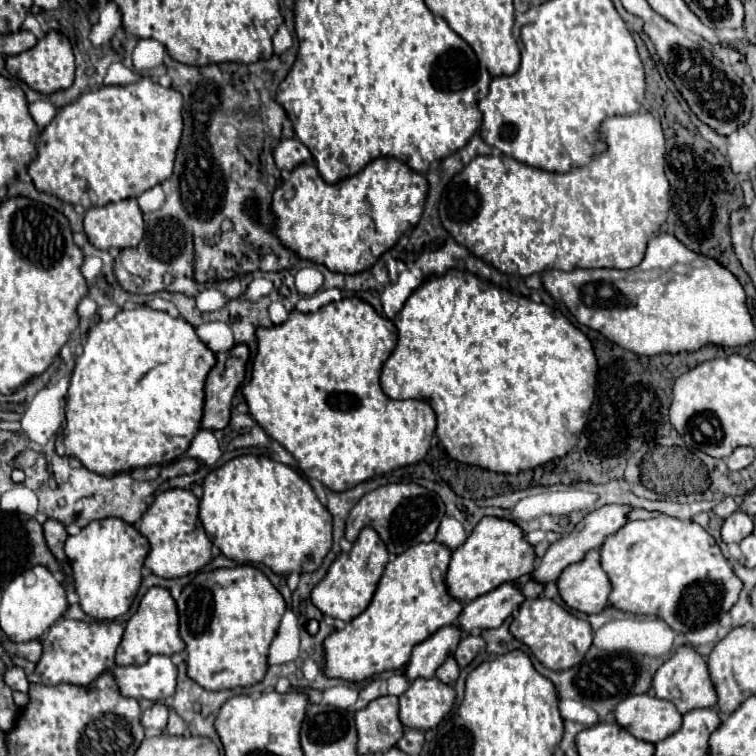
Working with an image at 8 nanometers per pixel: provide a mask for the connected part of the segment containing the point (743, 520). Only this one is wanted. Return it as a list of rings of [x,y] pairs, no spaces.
[[[737,510],[723,522],[721,538],[725,544],[731,544],[731,542],[741,542],[751,532],[753,532],[753,520],[749,516],[745,516],[745,512]]]

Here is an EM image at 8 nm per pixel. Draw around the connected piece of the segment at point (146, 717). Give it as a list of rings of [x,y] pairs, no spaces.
[[[157,702],[153,704],[151,708],[147,708],[141,716],[141,724],[145,728],[157,728],[157,730],[163,730],[167,726],[167,716],[169,716],[169,710],[165,704]]]

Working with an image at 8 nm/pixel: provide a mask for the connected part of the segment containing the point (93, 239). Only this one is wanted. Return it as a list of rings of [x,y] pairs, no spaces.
[[[133,198],[101,208],[89,208],[83,226],[89,242],[101,250],[135,248],[145,234],[141,210]]]

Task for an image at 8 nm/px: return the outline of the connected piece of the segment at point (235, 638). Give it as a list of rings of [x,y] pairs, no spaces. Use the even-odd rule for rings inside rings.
[[[251,564],[199,572],[181,592],[179,634],[187,652],[187,676],[205,690],[247,688],[263,680],[267,650],[285,612],[285,600]]]

